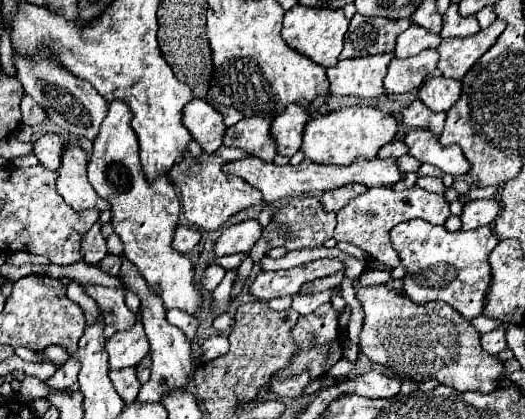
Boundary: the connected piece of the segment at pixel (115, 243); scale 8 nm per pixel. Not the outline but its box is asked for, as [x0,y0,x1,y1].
[101,223,123,255]

